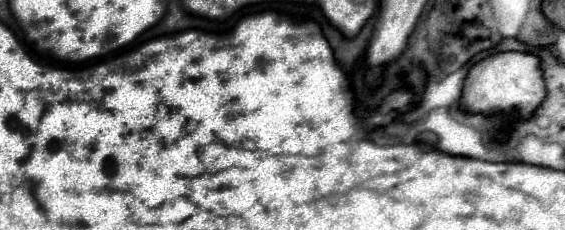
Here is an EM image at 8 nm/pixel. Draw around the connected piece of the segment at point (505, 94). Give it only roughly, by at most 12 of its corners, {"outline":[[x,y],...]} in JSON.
{"outline":[[497,53],[475,63],[461,107],[533,113],[545,97],[539,59]]}

